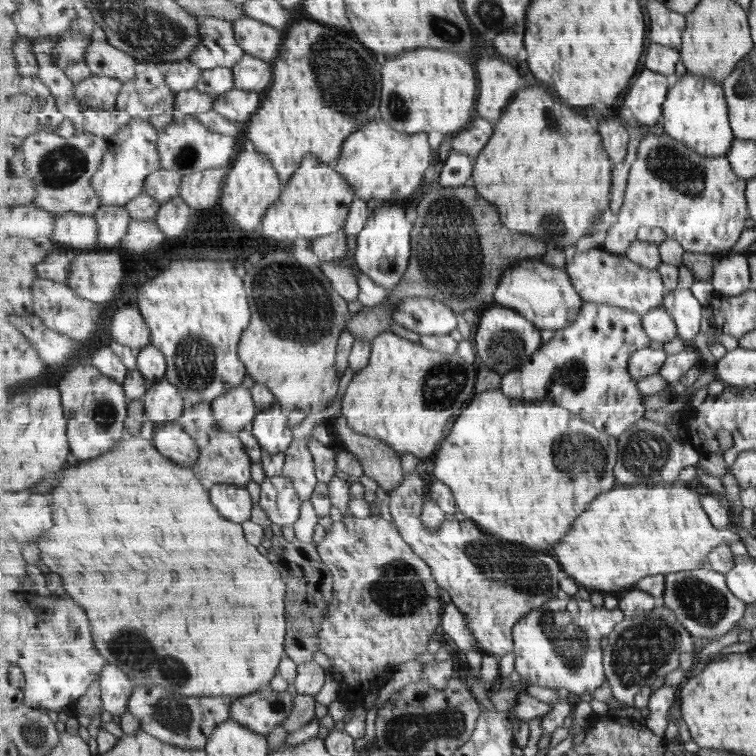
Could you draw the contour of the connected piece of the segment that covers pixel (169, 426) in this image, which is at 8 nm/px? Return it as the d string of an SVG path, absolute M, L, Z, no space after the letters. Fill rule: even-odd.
M178 421L155 423L153 446L163 456L176 464L193 469L199 464L200 449L197 442L183 429Z

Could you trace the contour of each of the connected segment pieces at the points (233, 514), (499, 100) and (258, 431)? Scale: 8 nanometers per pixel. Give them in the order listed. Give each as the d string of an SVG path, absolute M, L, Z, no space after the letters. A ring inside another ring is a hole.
M213 484L210 497L217 504L217 510L233 522L243 524L252 520L252 509L255 502L247 487L234 484Z
M481 60L477 70L481 80L481 96L476 112L495 125L503 114L503 108L507 108L521 88L527 88L527 82L517 68L505 64L503 60Z
M278 402L269 410L259 412L250 430L265 453L286 452L294 442L287 412Z

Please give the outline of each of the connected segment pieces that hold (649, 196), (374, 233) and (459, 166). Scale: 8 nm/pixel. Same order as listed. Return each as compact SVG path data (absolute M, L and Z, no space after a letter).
M663 132L663 134L660 136L649 133L649 136L646 135L645 139L641 140L641 146L639 146L639 149L637 149L637 162L633 163L632 170L630 171L626 197L623 208L618 214L618 222L613 226L612 231L607 234L602 247L607 251L611 251L613 254L625 255L629 250L629 245L631 245L631 243L638 238L638 231L641 228L657 227L663 229L668 235L669 239L678 240L686 251L713 255L715 253L723 253L724 251L729 250L729 248L733 248L733 246L739 242L741 234L743 234L743 231L746 230L745 222L747 222L747 218L751 217L746 196L747 187L748 180L741 178L741 176L739 176L739 174L733 170L732 164L730 163L728 157L704 157L701 154L697 154L695 150L687 148L687 146L685 146L685 144L682 142L679 142L679 140L672 139L666 132Z
M401 202L382 204L368 215L367 224L356 240L356 262L361 271L368 275L381 287L392 291L404 278L409 270L412 250L412 231L414 222L409 222L405 216L405 208Z
M451 150L440 172L439 184L443 187L463 187L472 182L474 161L465 153Z

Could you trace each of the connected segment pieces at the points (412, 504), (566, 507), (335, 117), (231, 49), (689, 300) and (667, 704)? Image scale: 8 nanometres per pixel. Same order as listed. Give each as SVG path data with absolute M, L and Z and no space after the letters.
M414 470L410 475L406 474L403 484L396 490L387 492L389 496L390 514L396 526L400 529L401 536L416 550L424 562L432 569L433 577L436 578L440 588L445 589L451 596L457 608L467 616L467 628L473 630L473 636L481 652L502 658L509 652L514 652L513 627L529 612L549 602L549 596L531 596L521 594L513 588L507 588L505 582L489 580L487 574L481 572L473 564L473 560L465 554L465 544L471 540L491 540L491 534L485 534L479 530L479 526L471 520L447 519L443 522L440 530L432 530L425 526L421 520L424 504L427 502L429 486L419 478Z
M492 389L482 393L475 393L475 398L470 402L465 412L459 416L457 424L453 426L453 432L448 434L448 439L441 444L440 450L437 452L434 461L434 475L437 479L447 484L455 498L457 498L457 506L459 510L463 510L465 516L473 518L481 528L497 534L499 538L505 540L515 540L515 542L523 542L527 546L545 550L545 548L553 548L553 544L557 544L573 526L575 518L589 508L589 504L603 492L609 492L618 486L616 482L616 474L614 469L619 460L620 446L618 438L609 436L607 433L601 432L591 424L589 421L581 418L581 416L573 414L569 409L557 406L551 401L535 402L535 404L513 404L513 402L525 402L522 400L515 400L513 397L505 395L500 389Z
M313 19L294 21L285 30L283 50L272 61L272 67L272 86L264 93L257 114L246 124L247 138L272 161L283 184L287 184L307 155L318 156L327 165L335 165L349 136L365 127L367 122L377 120L377 108L381 106L381 74L379 62L363 44Z
M201 17L199 21L201 42L197 44L197 50L189 54L188 60L203 70L233 68L245 56L235 37L234 22L214 17Z
M677 289L667 293L664 307L677 322L679 337L691 344L702 330L703 305L690 289Z
M657 685L657 689L650 696L645 724L659 736L665 736L667 724L671 721L669 710L675 702L675 690L677 685Z

